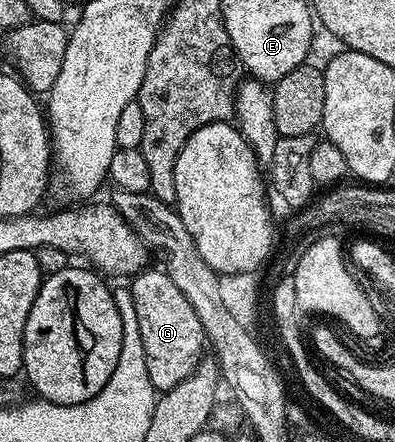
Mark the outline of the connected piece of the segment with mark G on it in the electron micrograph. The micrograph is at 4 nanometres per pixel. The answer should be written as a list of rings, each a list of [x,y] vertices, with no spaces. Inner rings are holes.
[[[146,268],[132,279],[131,289],[135,300],[135,316],[139,316],[139,336],[143,336],[143,352],[147,356],[147,376],[151,376],[154,391],[164,392],[175,388],[203,357],[201,349],[206,348],[205,329],[195,316],[195,308],[175,288],[175,280],[164,269]]]

